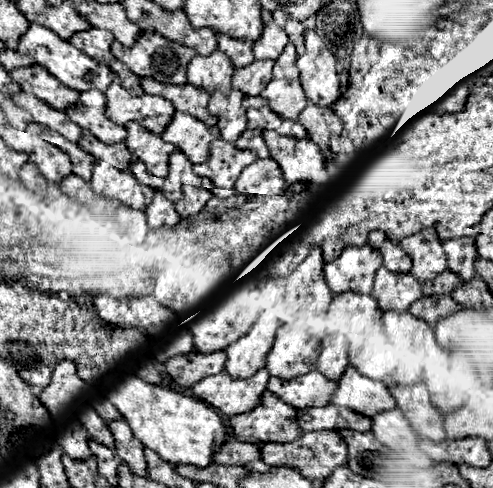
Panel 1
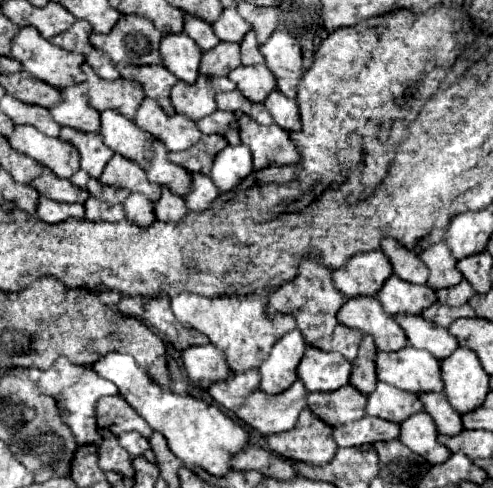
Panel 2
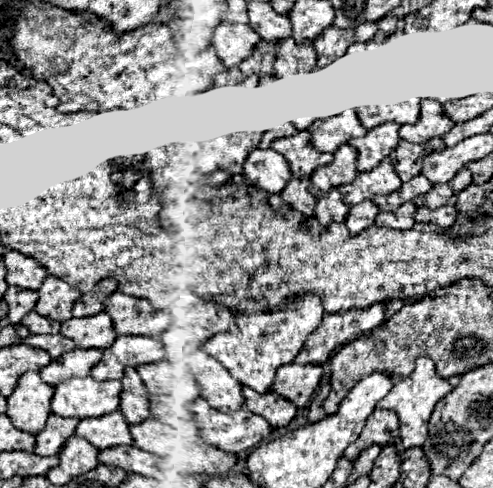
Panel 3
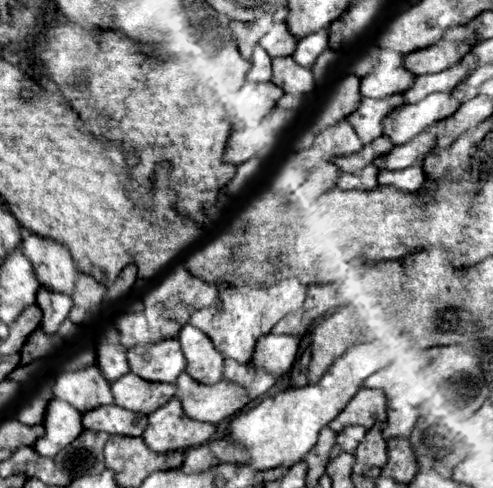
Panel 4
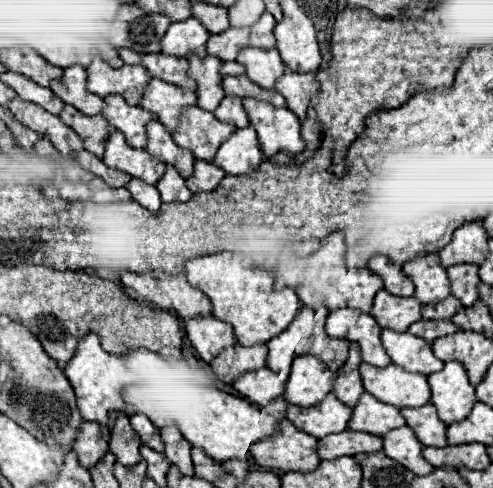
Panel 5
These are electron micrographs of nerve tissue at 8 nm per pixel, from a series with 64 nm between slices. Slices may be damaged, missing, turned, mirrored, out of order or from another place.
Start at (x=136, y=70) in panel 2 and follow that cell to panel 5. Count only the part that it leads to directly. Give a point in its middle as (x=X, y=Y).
(x=174, y=70)

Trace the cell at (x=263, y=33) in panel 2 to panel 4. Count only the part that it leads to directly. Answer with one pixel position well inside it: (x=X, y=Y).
(x=246, y=35)

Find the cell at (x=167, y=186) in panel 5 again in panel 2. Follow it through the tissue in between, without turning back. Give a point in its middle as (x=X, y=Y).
(x=169, y=208)

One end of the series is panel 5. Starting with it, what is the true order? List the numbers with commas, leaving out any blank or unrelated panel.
5, 1, 3, 4, 2

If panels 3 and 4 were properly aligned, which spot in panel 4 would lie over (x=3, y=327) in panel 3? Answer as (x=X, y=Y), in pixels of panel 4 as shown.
(x=39, y=337)

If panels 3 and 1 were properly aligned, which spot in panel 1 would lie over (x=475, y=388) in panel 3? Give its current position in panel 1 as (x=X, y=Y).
(x=8, y=394)

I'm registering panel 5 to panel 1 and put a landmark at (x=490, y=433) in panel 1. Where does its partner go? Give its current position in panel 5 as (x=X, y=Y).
(x=490, y=441)

